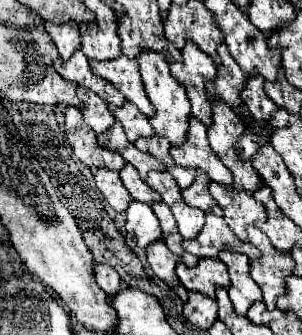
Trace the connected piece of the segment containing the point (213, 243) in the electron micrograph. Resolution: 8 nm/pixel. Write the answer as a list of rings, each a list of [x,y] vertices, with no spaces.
[[[206,214],[206,224],[200,234],[192,240],[184,240],[182,248],[198,258],[216,258],[220,250],[242,252],[248,258],[260,256],[260,250],[254,244],[236,238],[236,234],[232,234],[232,230],[226,226],[224,218],[216,214]]]

